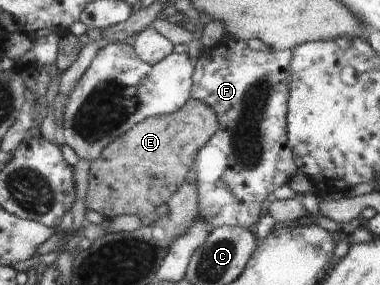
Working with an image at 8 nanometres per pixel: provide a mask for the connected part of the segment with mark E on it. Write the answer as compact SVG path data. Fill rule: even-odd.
M190 98L185 106L167 116L145 119L127 131L122 137L111 141L100 157L91 161L89 187L85 195L85 207L93 215L112 221L121 215L136 215L141 220L143 215L155 215L159 203L167 203L163 193L176 193L185 183L186 174L194 167L196 154L211 140L219 128L217 115L203 101ZM155 167L155 191L159 197L147 199L145 179L153 181ZM143 173L145 177L139 177ZM127 183L127 185L125 185Z

